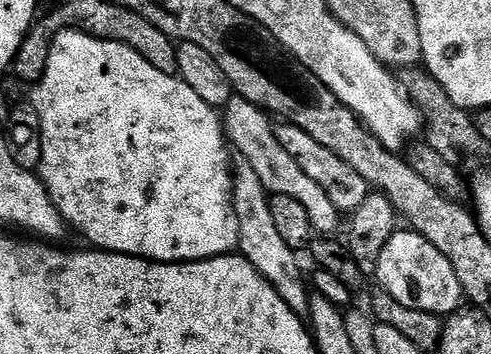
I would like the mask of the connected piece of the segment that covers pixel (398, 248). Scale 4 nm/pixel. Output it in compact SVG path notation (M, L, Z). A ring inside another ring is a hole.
M397 231L385 243L379 260L375 262L374 280L379 280L378 288L387 293L397 303L417 311L429 311L446 315L454 313L464 304L463 288L453 271L453 263L429 239L414 231Z

